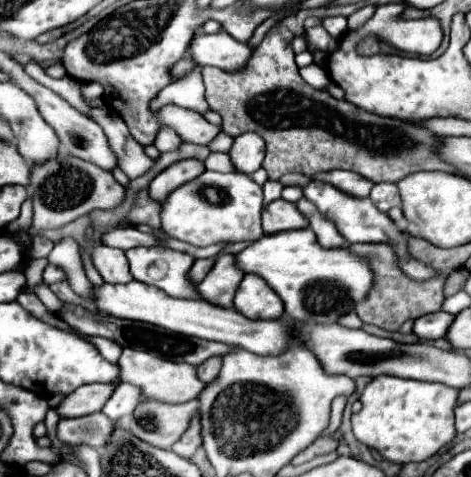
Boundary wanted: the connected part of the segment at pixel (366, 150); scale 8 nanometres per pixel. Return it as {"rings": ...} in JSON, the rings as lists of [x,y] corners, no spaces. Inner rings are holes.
{"rings":[[[277,25],[253,51],[253,59],[245,71],[227,73],[217,67],[203,67],[207,103],[221,115],[223,131],[231,137],[255,131],[265,139],[267,155],[263,169],[269,179],[279,181],[283,175],[295,171],[313,177],[317,171],[347,169],[373,183],[397,183],[417,171],[449,171],[433,155],[433,147],[429,147],[437,135],[409,121],[367,113],[349,101],[331,97],[329,91],[317,91],[307,85],[299,75],[291,41],[291,31]]]}

